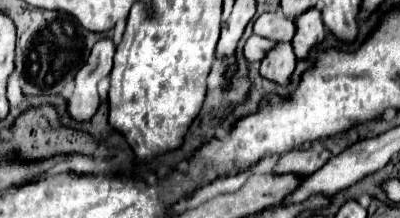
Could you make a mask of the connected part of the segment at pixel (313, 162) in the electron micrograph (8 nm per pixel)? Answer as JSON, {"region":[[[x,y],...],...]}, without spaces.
{"region":[[[323,146],[299,148],[283,154],[273,168],[273,174],[295,174],[297,178],[307,178],[315,170],[323,168],[329,162],[331,154]]]}

